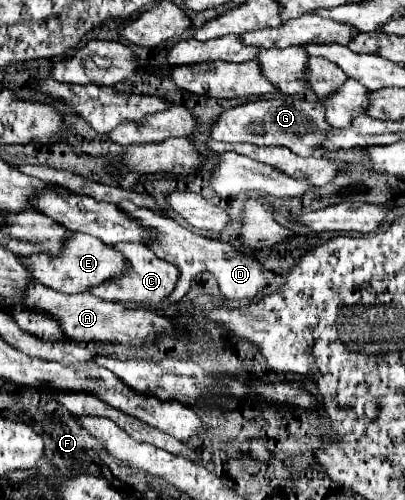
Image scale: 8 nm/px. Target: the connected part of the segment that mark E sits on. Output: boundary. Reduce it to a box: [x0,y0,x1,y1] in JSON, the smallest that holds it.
[23,233,127,293]

